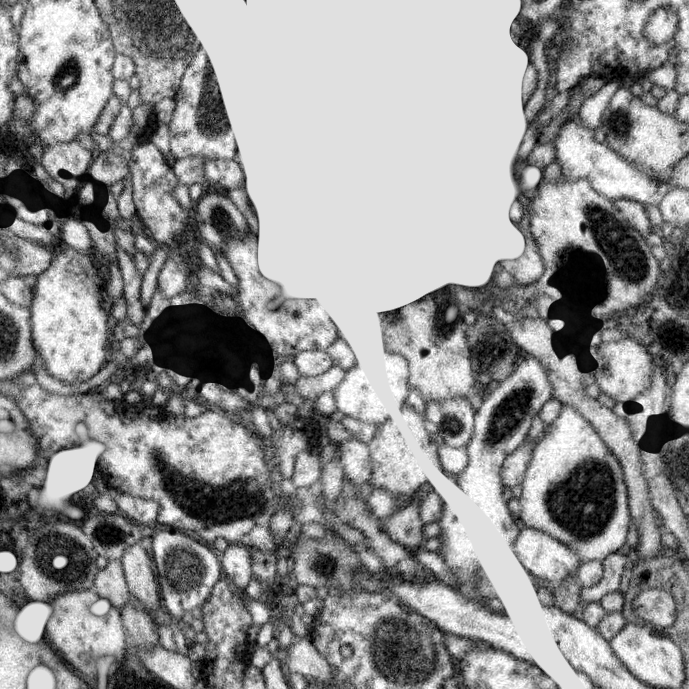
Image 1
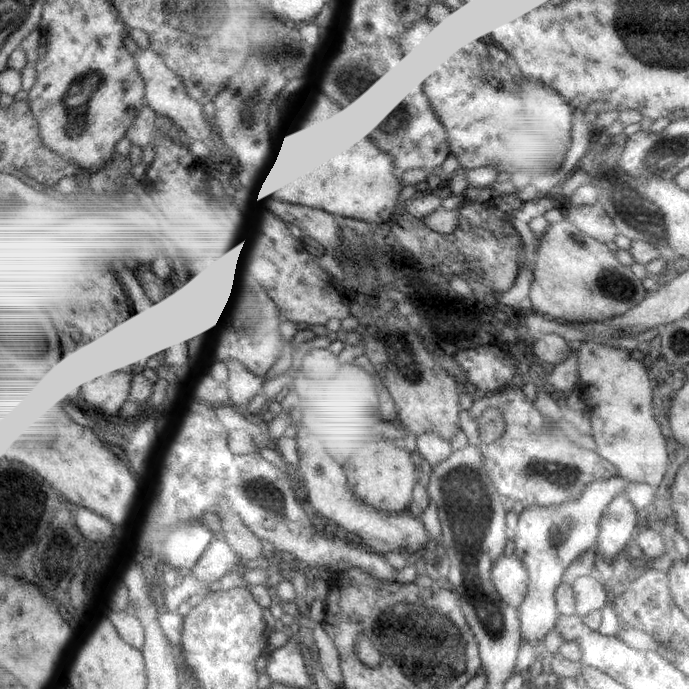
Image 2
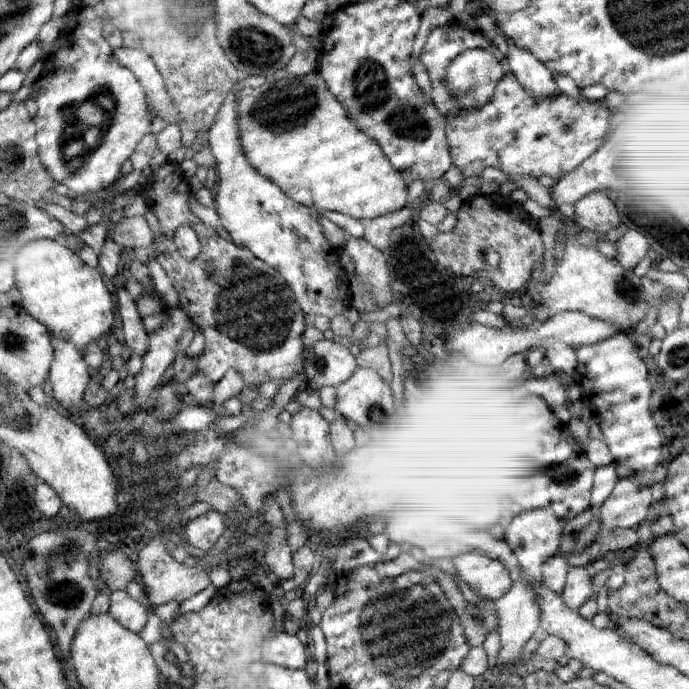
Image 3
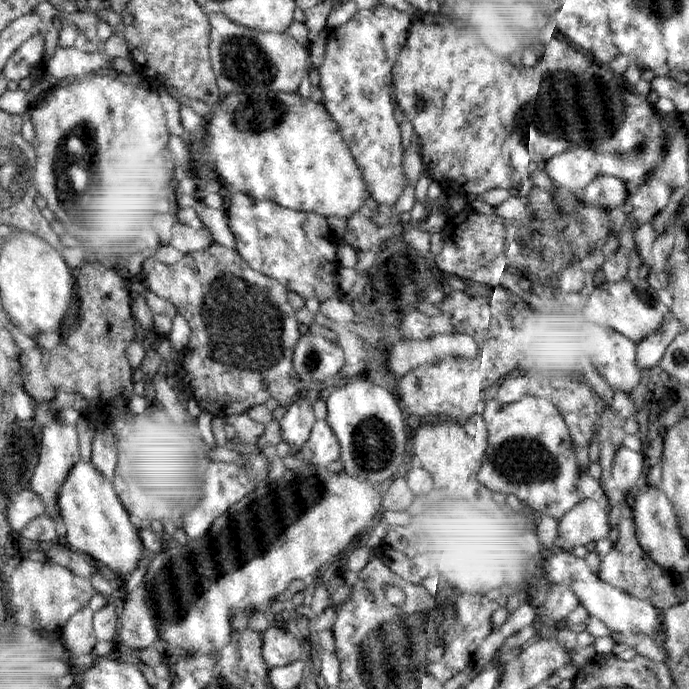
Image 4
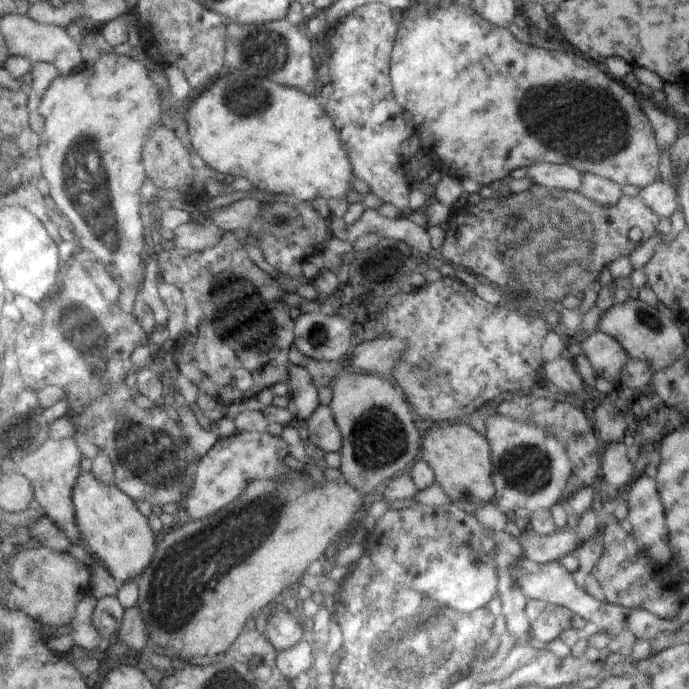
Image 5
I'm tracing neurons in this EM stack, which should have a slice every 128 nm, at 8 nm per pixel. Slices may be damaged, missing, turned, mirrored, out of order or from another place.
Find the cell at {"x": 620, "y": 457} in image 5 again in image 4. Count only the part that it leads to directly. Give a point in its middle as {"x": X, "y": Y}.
{"x": 627, "y": 470}

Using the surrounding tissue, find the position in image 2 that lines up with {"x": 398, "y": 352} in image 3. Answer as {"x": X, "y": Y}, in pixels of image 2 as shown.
{"x": 384, "y": 351}

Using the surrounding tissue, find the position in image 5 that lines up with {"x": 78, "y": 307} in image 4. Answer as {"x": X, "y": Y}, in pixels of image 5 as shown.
{"x": 81, "y": 295}

